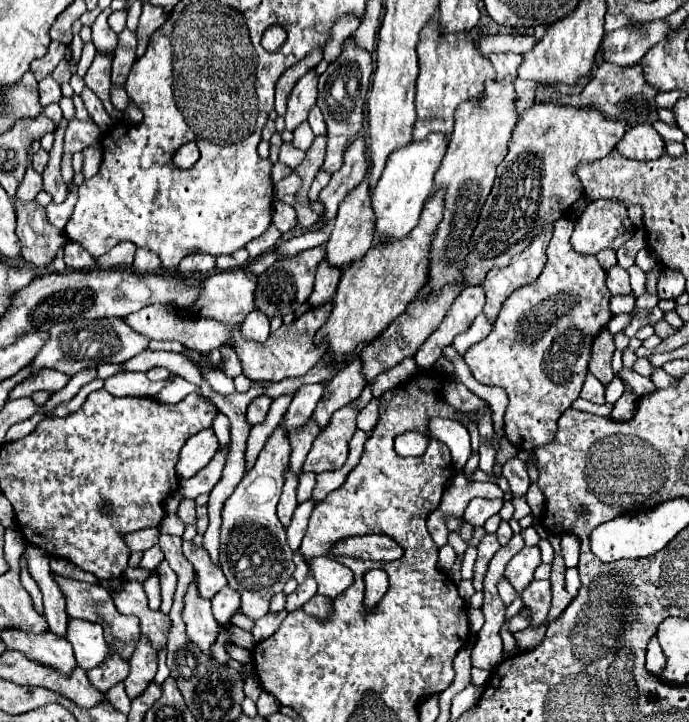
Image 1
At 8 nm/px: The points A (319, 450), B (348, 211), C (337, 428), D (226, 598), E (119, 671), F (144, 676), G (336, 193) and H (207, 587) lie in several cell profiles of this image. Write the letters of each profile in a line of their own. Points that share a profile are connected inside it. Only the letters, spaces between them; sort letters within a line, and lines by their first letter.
A C
B
D
E
F
G
H

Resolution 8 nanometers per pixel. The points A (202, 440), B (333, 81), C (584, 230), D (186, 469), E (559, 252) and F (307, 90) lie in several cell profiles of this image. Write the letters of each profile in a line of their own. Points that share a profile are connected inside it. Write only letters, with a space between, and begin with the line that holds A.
A D
B
C
E
F

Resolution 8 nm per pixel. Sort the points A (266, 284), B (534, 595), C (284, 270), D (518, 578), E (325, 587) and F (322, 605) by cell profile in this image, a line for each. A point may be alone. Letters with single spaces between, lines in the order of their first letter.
A C
B
D
E
F

